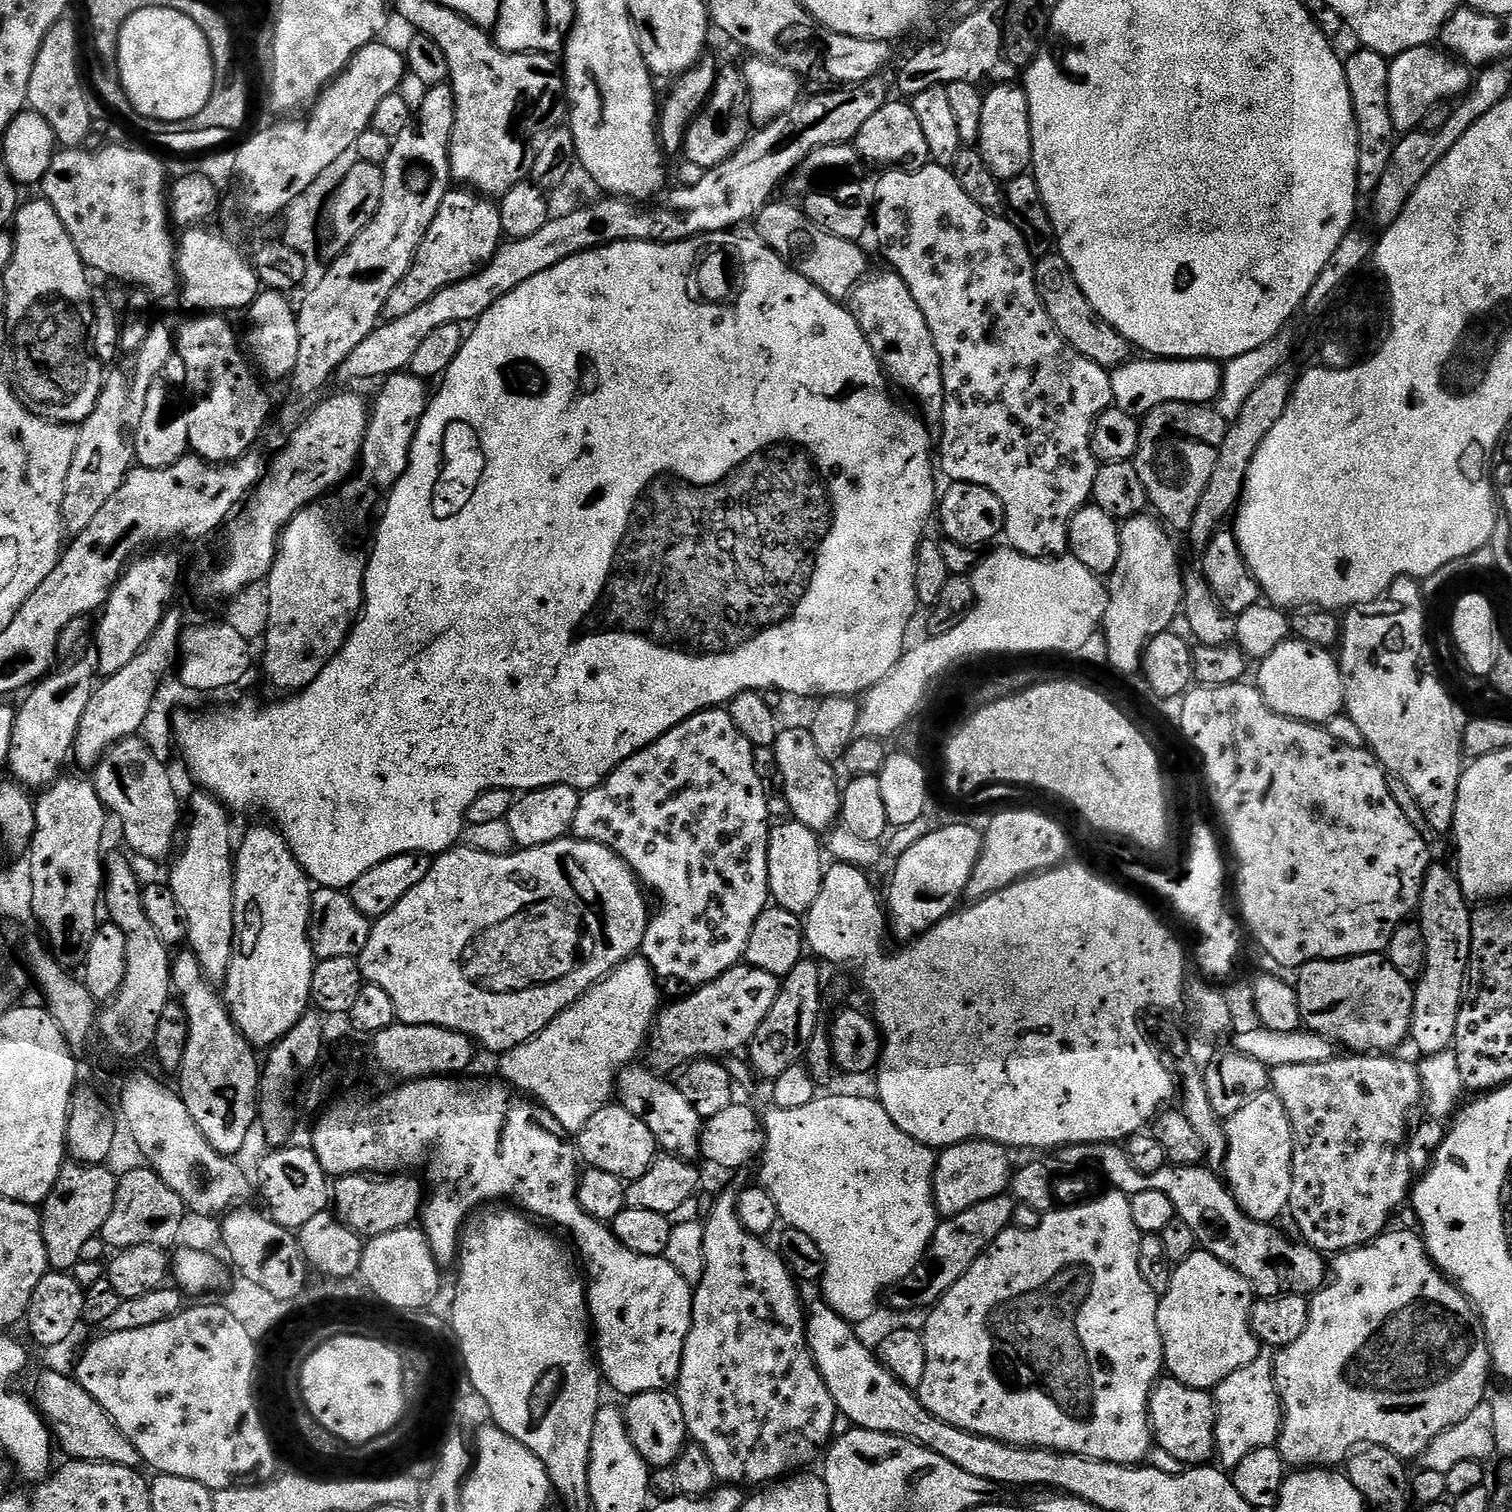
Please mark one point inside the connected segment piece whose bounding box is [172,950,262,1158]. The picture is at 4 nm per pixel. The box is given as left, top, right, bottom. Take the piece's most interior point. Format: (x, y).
(220, 1078)

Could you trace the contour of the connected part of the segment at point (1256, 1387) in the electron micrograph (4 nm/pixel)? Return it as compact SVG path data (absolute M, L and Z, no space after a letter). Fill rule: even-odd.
M1261 1347L1258 1358L1250 1366L1242 1366L1230 1378L1226 1378L1214 1389L1216 1401L1216 1450L1215 1459L1225 1469L1231 1470L1250 1454L1250 1450L1271 1448L1280 1438L1282 1409L1280 1395L1276 1389L1276 1366L1273 1349Z

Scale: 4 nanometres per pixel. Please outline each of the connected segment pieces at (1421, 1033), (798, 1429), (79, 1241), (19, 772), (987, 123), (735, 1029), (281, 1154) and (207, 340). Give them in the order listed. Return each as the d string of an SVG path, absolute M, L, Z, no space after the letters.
M1433 863L1424 876L1424 885L1418 905L1418 927L1425 944L1423 971L1415 981L1414 1010L1410 1022L1410 1044L1420 1051L1421 1057L1447 1052L1455 1045L1458 1010L1464 1001L1464 985L1468 983L1468 963L1470 962L1470 934L1472 933L1472 913L1470 901L1462 894L1460 880L1455 871L1444 864Z
M724 1192L716 1200L716 1205L712 1208L712 1213L709 1214L708 1220L703 1221L704 1226L704 1257L706 1258L706 1266L704 1267L704 1273L702 1274L702 1282L698 1285L695 1285L694 1291L692 1293L692 1329L690 1334L686 1338L684 1343L684 1349L682 1350L682 1362L680 1363L680 1377L676 1379L674 1385L674 1391L676 1397L682 1402L682 1414L686 1414L686 1426L688 1427L688 1434L691 1440L691 1443L703 1450L706 1454L706 1458L710 1460L710 1466L714 1466L714 1474L716 1475L717 1481L724 1486L745 1486L744 1484L758 1484L756 1486L768 1486L773 1482L779 1481L781 1478L787 1477L789 1474L799 1473L801 1470L807 1469L808 1463L811 1460L819 1461L821 1459L822 1453L829 1447L830 1441L833 1439L834 1431L832 1430L836 1426L836 1420L838 1421L838 1413L836 1411L836 1403L834 1398L830 1394L830 1390L826 1386L826 1382L822 1378L822 1374L818 1370L818 1366L814 1362L812 1357L812 1352L808 1349L808 1325L806 1323L806 1304L805 1301L800 1301L800 1292L796 1287L798 1287L797 1281L794 1279L791 1272L784 1265L784 1260L780 1257L779 1252L776 1251L775 1247L769 1246L768 1248L763 1239L754 1234L750 1234L742 1226L742 1222L738 1218L736 1213L736 1198L737 1193L733 1192Z
M65 1163L40 1212L42 1238L46 1242L49 1265L55 1271L67 1272L82 1260L82 1246L99 1236L110 1210L114 1210L114 1194L118 1177L107 1166Z
M95 659L76 660L73 664L66 665L65 668L59 668L57 667L55 671L35 685L23 697L25 698L24 705L16 708L16 721L14 722L14 734L10 738L7 771L28 790L43 790L55 780L60 779L65 771L64 763L72 756L72 747L78 734L78 722L82 722L82 714L86 714L86 706L90 706L90 698L98 683Z
M1000 82L996 88L984 92L982 130L978 150L990 166L990 174L1003 182L1025 175L1032 167L1032 135L1030 134L1030 106L1023 87L1016 82Z
M737 966L724 972L712 984L697 987L685 1000L665 1007L654 1024L656 1052L664 1060L691 1062L705 1058L724 1058L727 1052L747 1049L755 1032L774 1005L781 981L766 970Z
M293 1146L273 1147L261 1160L258 1166L258 1176L255 1183L258 1185L258 1196L264 1199L263 1207L267 1215L272 1217L278 1226L289 1230L299 1230L314 1218L314 1214L322 1214L330 1204L330 1177L322 1170L318 1158L312 1153L311 1147L292 1148Z
M196 314L174 332L174 352L186 362L186 382L183 387L188 391L192 401L186 404L185 420L188 426L188 442L191 451L209 463L227 463L237 460L251 451L268 416L272 412L272 404L266 393L260 389L261 377L254 371L245 349L236 345L236 332L227 315Z

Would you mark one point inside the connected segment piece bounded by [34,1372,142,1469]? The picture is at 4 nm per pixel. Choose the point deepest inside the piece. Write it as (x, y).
(80, 1427)

